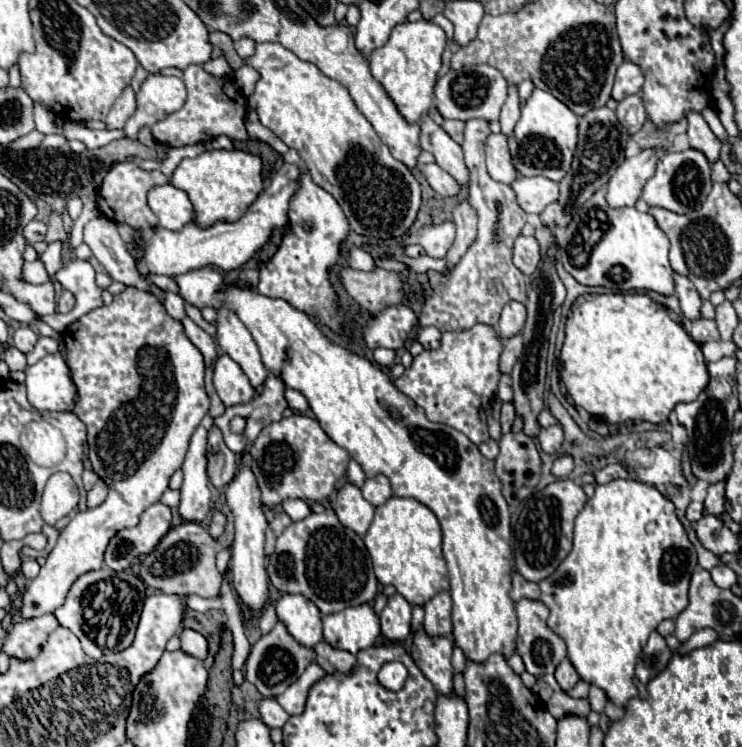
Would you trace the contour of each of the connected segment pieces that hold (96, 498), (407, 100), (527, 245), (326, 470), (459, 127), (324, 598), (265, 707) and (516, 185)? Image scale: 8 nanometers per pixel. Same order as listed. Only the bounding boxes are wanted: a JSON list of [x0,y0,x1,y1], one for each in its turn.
[[86,479,108,507],[368,19,446,123],[514,235,542,275],[248,413,350,511],[442,119,464,143],[266,509,378,615],[260,698,288,727],[512,177,560,213]]

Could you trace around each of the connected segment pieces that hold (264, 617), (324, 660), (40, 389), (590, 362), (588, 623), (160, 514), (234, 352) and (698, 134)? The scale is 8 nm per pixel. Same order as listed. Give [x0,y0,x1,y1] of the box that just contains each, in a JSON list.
[[258,605,276,635],[314,641,356,675],[26,353,76,411],[560,292,708,423],[540,479,696,707],[104,503,170,571],[216,307,268,387],[688,113,722,163]]

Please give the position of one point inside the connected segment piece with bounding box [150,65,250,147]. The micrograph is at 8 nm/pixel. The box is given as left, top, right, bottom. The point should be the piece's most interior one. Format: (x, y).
(214, 107)

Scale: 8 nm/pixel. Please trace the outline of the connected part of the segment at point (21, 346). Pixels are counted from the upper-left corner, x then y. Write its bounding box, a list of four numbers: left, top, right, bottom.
[12,327,38,353]

